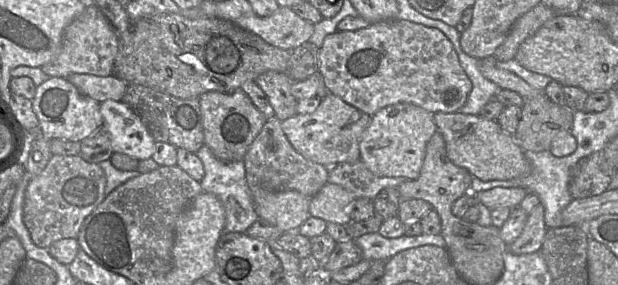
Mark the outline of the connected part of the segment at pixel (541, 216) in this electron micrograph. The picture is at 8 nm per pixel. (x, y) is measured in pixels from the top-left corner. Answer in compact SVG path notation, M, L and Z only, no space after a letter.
M538 204L528 215L520 236L507 245L507 249L515 255L538 252L542 247L547 229L544 207L542 204Z

